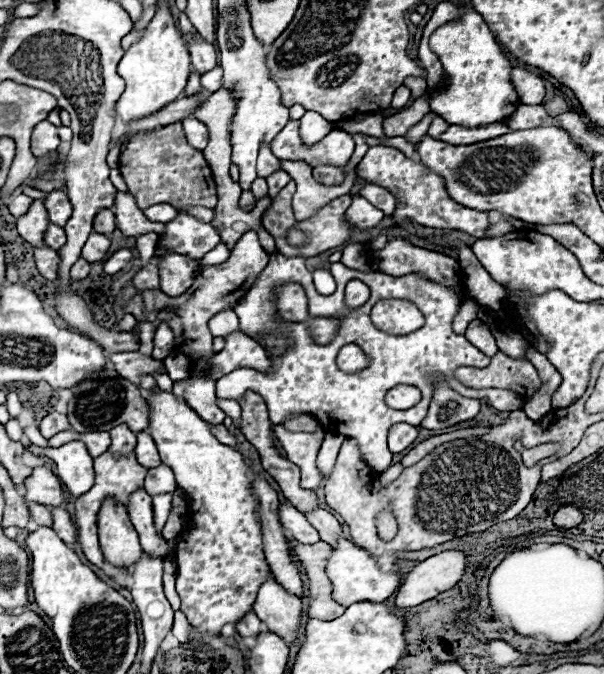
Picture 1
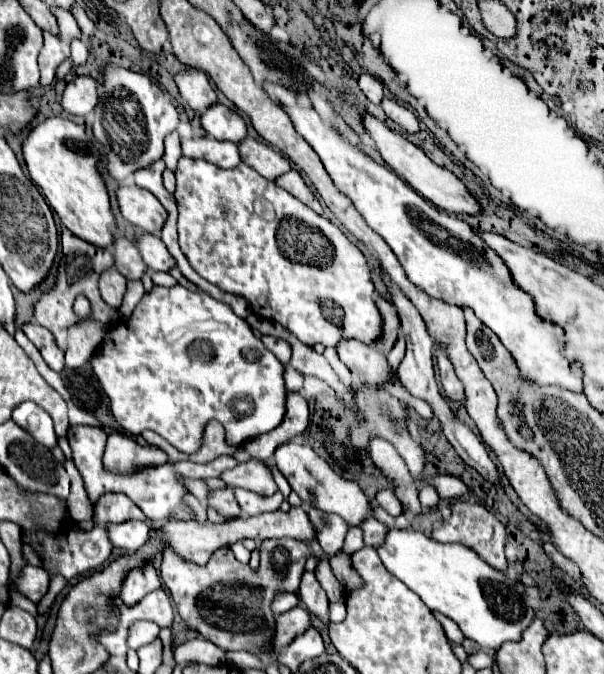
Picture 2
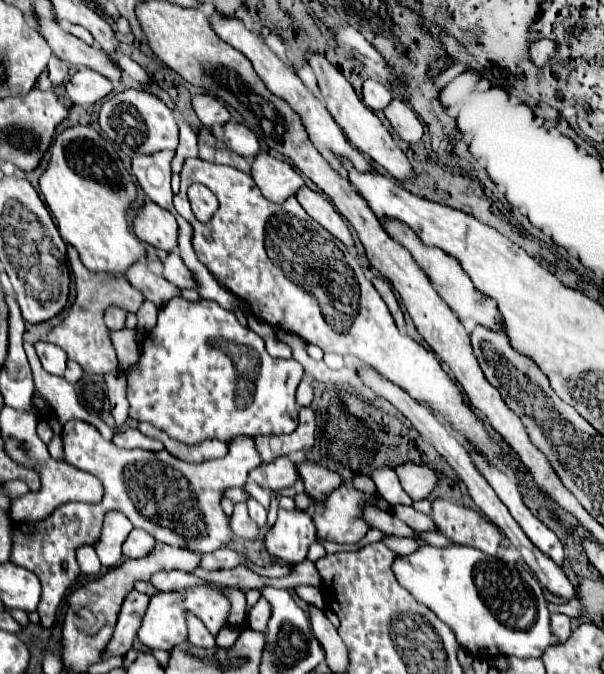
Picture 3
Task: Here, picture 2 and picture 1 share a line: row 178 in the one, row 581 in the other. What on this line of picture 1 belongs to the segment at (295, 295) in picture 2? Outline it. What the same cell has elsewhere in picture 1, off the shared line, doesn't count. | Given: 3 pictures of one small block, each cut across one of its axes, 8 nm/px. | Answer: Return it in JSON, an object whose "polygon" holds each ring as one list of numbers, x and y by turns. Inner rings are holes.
{"polygon":[[158,390,148,398,150,404,150,426,148,432,152,434,162,464,170,466,178,488,182,488,188,494,190,508,188,516,192,524,186,524,186,528,180,532,176,540,176,556,178,556,178,578,176,578,176,590,182,598,182,612,188,618,190,624,190,640,188,644,194,648,206,646,204,634,220,636,224,624,236,624,242,620,246,612,252,610,252,604,256,600,256,592,260,584,264,584,270,578,270,566,264,556,262,546,262,524,258,510,258,498,252,494,252,470,246,464,244,456,226,446,220,444,212,432,210,424,204,422,196,412,192,412,184,402,176,400,174,394]]}

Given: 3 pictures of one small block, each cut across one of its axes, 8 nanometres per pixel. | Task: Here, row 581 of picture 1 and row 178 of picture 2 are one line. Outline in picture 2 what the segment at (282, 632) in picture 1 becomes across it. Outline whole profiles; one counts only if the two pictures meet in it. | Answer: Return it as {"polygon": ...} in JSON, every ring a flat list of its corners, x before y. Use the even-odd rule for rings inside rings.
{"polygon":[[246,136,244,142,238,144,238,150,242,162,268,180,276,180,280,174,290,170,290,164,286,158,282,158,282,154,278,154,276,150,262,142,256,142,254,138]]}

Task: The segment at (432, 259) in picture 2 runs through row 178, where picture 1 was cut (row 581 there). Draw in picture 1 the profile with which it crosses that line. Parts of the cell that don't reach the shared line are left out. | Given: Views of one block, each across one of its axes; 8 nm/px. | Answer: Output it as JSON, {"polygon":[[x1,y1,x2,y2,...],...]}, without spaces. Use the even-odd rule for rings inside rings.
{"polygon":[[340,538,338,548,332,550,330,564,326,570,328,570,328,576,334,586,332,596,334,596,334,600,338,600,344,606,350,606,360,600,386,600,388,596,392,596,396,592,396,588,400,586,400,580,402,580,402,576,398,572,382,572,378,568,376,560,372,558,372,554,368,554,364,548,358,548,344,538]]}

